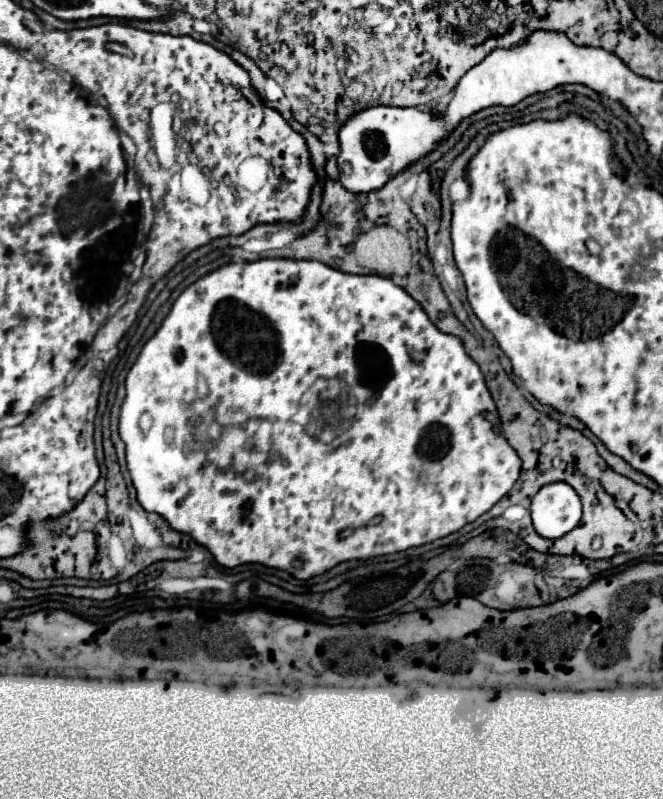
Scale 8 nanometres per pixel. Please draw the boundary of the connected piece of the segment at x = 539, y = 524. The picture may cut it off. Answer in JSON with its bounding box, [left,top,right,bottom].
[531,483,581,539]

